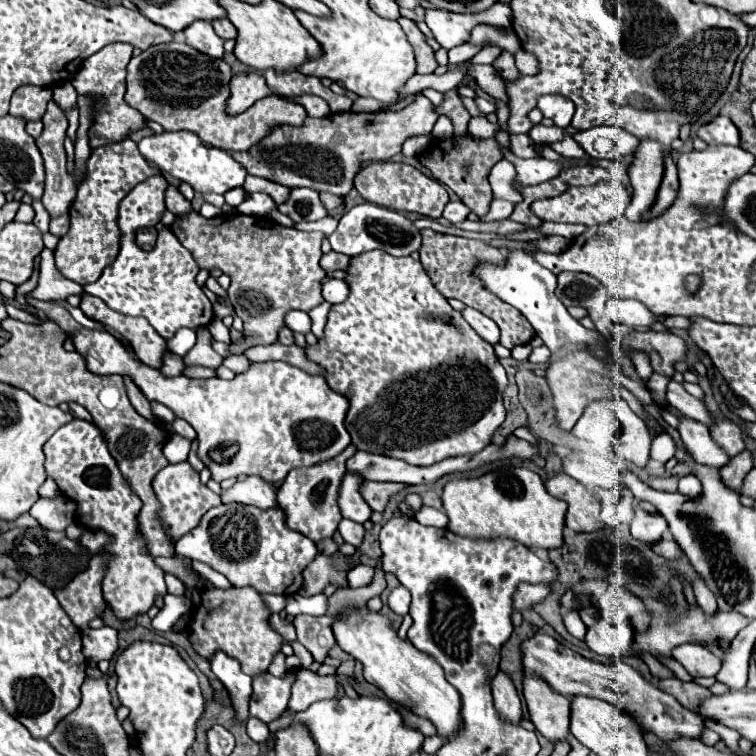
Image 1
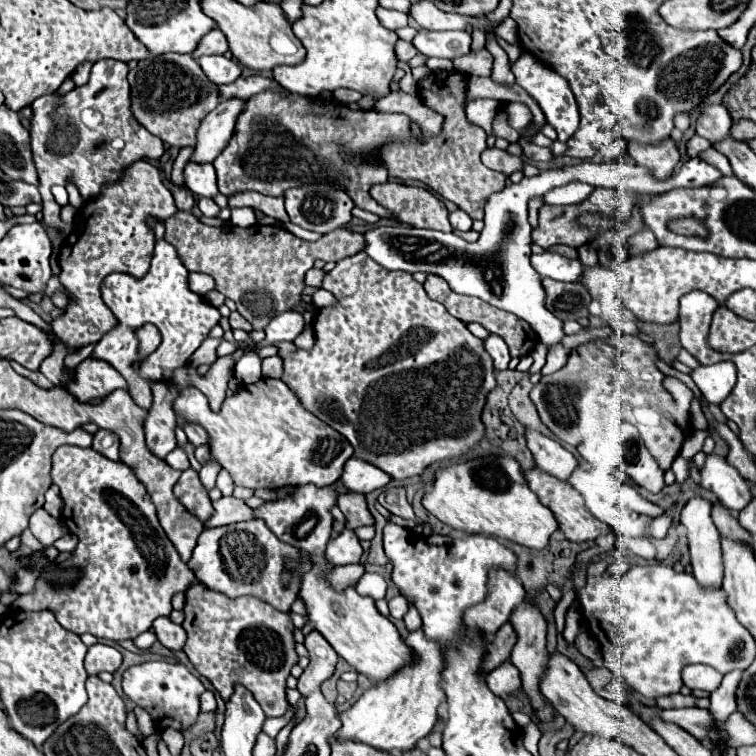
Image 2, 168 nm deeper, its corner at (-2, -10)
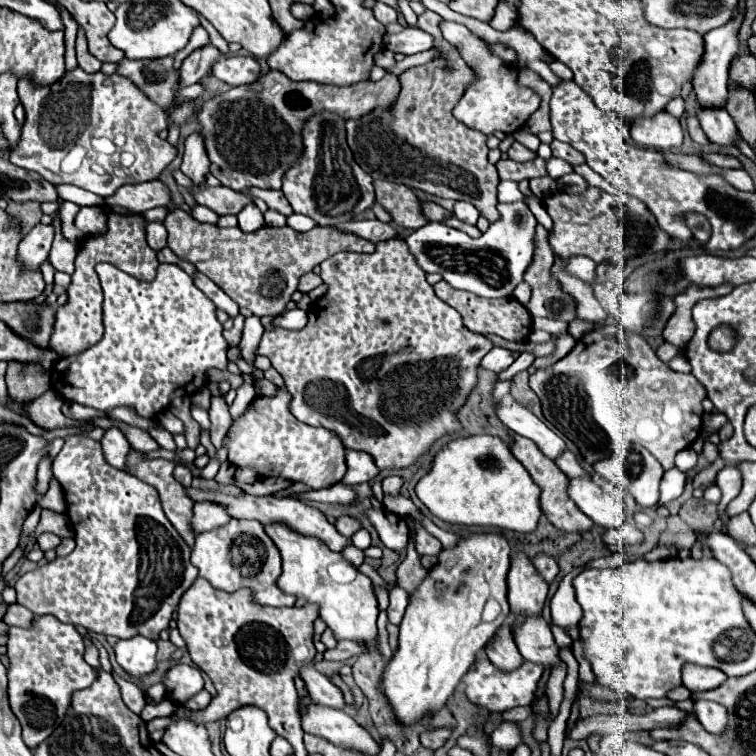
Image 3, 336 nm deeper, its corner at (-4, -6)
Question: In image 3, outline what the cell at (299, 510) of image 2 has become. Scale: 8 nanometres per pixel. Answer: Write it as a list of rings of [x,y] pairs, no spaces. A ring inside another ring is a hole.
[[[188,487],[188,493],[192,493],[192,497],[196,501],[208,499],[208,501],[220,501],[220,503],[228,505],[230,515],[236,517],[236,519],[256,519],[256,521],[268,523],[268,525],[284,523],[292,531],[296,531],[296,533],[300,531],[300,535],[310,535],[310,537],[316,537],[316,539],[324,541],[332,551],[340,551],[340,547],[344,547],[344,543],[350,543],[350,539],[346,539],[344,535],[340,535],[336,531],[336,527],[326,519],[326,515],[320,509],[316,509],[314,505],[304,503],[300,499],[294,499],[294,497],[256,497],[256,495],[230,497],[230,495],[222,495],[222,493],[204,493],[204,491],[192,489],[192,487]]]

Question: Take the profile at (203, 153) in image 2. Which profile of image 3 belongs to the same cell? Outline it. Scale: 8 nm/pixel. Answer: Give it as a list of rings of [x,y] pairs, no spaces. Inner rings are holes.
[[[194,131],[186,139],[186,153],[184,153],[180,171],[188,175],[196,185],[204,183],[204,175],[210,171],[210,159],[208,159],[204,137],[200,135],[200,131]]]

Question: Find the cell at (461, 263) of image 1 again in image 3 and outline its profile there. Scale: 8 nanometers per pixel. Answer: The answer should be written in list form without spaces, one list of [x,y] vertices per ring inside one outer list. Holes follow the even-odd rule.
[[[438,281],[434,285],[434,293],[446,301],[448,305],[452,305],[464,319],[464,325],[474,331],[474,333],[496,333],[500,337],[512,342],[524,342],[528,340],[529,335],[532,331],[532,315],[528,313],[528,309],[518,303],[514,297],[510,299],[484,299],[484,297],[476,297],[468,291],[458,291],[454,287],[450,287],[448,283],[444,281]]]

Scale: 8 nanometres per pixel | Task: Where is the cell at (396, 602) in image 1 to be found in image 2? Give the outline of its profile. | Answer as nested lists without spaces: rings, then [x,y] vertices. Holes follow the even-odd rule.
[[[400,595],[394,597],[394,599],[390,599],[388,605],[390,605],[390,615],[392,615],[394,619],[402,619],[404,613],[408,611],[408,601],[406,601],[404,597],[400,597]]]

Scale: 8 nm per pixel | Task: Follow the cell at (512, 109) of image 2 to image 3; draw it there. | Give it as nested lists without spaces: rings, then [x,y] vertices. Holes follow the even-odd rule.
[[[442,21],[440,31],[442,31],[444,39],[460,51],[460,55],[478,75],[476,83],[472,83],[472,87],[468,87],[468,91],[460,99],[458,107],[454,109],[454,117],[458,121],[466,123],[468,127],[478,129],[486,135],[492,135],[494,131],[502,131],[502,133],[518,131],[526,123],[526,119],[538,109],[540,97],[534,91],[520,87],[516,83],[516,69],[510,67],[508,63],[504,63],[502,59],[498,59],[496,55],[492,55],[488,45],[482,39],[476,39],[464,25],[454,23],[454,21]]]

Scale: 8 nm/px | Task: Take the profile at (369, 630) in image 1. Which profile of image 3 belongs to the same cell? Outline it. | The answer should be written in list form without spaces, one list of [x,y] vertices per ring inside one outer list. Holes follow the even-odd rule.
[[[264,525],[264,529],[282,555],[282,575],[278,577],[278,587],[296,599],[302,597],[306,603],[318,605],[318,617],[334,633],[336,641],[346,639],[364,645],[370,651],[378,651],[378,601],[372,581],[352,563],[344,561],[340,553],[330,551],[318,539],[302,537],[284,525]]]

